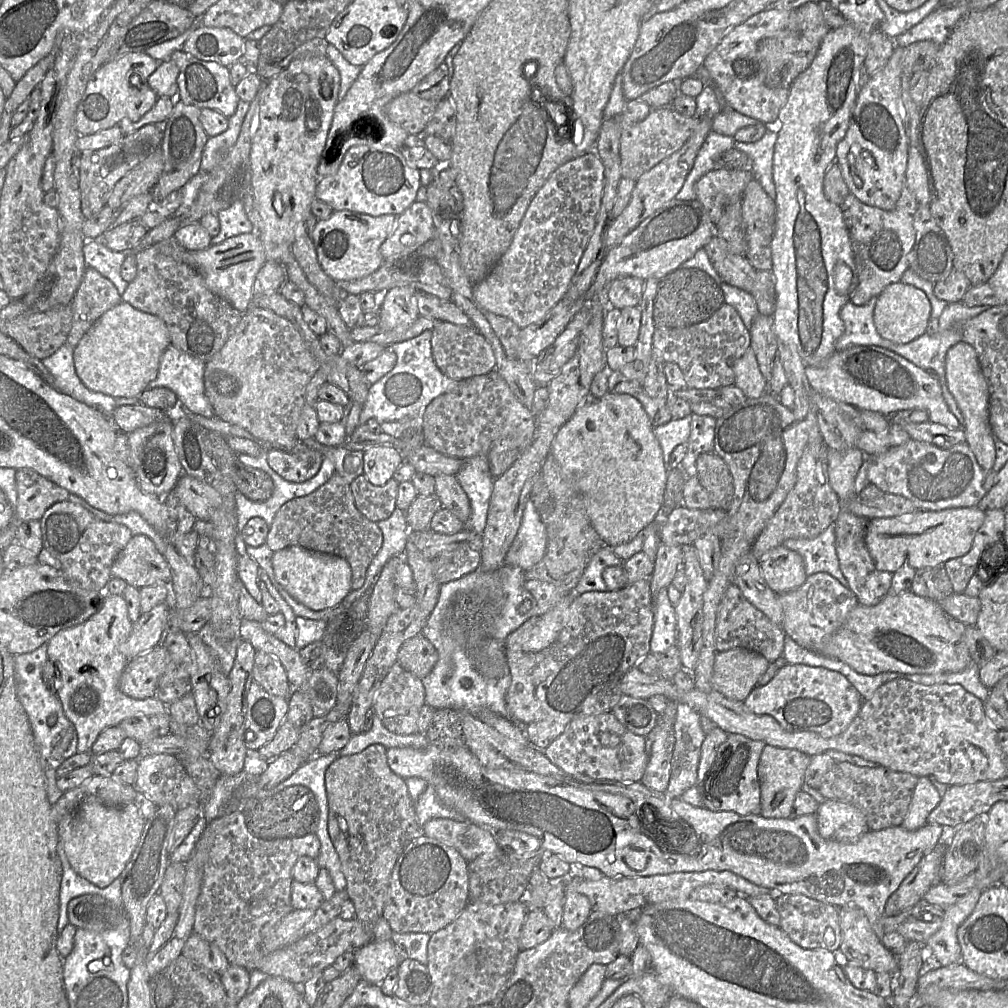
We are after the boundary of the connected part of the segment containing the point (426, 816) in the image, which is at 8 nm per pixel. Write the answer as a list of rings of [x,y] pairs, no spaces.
[[[428,784],[425,790],[415,800],[417,822],[422,833],[422,827],[432,818],[448,818],[457,821],[467,820],[456,810],[446,806],[436,795],[432,785]]]

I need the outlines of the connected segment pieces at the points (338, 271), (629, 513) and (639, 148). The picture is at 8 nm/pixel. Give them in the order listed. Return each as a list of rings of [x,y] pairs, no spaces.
[[[349,210],[333,211],[327,219],[319,219],[313,230],[313,242],[318,261],[325,273],[336,282],[356,280],[376,271],[383,263],[380,247],[394,228],[397,215],[371,216]]]
[[[610,390],[601,398],[584,401],[555,433],[551,454],[581,496],[592,526],[606,545],[616,547],[633,540],[654,520],[663,505],[668,469],[649,417],[631,395]]]
[[[671,107],[654,108],[644,120],[634,124],[626,123],[621,114],[617,119],[621,128],[619,143],[621,175],[634,181],[663,159],[680,150],[699,122],[698,117],[682,116]]]

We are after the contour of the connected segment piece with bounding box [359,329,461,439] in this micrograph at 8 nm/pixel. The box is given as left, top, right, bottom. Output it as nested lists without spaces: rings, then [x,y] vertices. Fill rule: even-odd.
[[[424,330],[411,339],[394,342],[385,349],[397,355],[395,367],[380,380],[370,385],[369,393],[359,417],[359,425],[375,418],[382,431],[399,439],[408,429],[423,429],[423,416],[429,403],[436,397],[454,390],[461,380],[444,375],[432,355],[432,330]]]

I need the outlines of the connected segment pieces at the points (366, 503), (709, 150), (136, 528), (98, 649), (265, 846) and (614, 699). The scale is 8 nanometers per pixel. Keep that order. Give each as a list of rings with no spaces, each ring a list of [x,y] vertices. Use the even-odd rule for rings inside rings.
[[[362,474],[350,487],[357,509],[373,522],[388,519],[397,508],[399,482],[394,477],[383,486],[375,486]]]
[[[711,131],[701,146],[681,190],[675,197],[678,200],[696,199],[695,183],[706,173],[716,169],[720,157],[726,151],[734,148],[735,144],[736,142],[732,136],[725,136]]]
[[[70,493],[69,500],[73,503],[81,505],[103,521],[115,522],[128,527],[133,536],[139,534],[146,535],[153,541],[157,550],[164,555],[166,549],[165,539],[139,513],[132,511],[124,514],[110,515],[91,506],[84,499],[75,494]]]
[[[105,593],[98,612],[85,622],[60,631],[47,643],[48,660],[60,674],[55,693],[62,704],[64,715],[76,730],[79,753],[90,752],[103,730],[119,725],[130,716],[169,715],[169,706],[156,696],[136,699],[124,694],[119,688],[121,674],[129,661],[121,652],[121,645],[127,641],[132,625],[123,595]]]
[[[240,809],[224,814],[225,825],[216,835],[204,868],[201,892],[196,902],[193,932],[215,944],[226,956],[229,965],[237,965],[252,971],[258,969],[269,976],[284,978],[302,986],[318,972],[333,965],[338,956],[346,951],[355,951],[373,939],[371,930],[356,918],[345,920],[337,916],[316,931],[298,941],[265,954],[261,948],[262,929],[277,924],[293,911],[291,905],[292,868],[301,856],[317,859],[320,841],[315,834],[301,837],[265,840],[253,836],[247,829]]]
[[[650,578],[647,579],[642,579],[639,580],[637,582],[634,582],[632,584],[628,584],[627,586],[625,586],[623,589],[617,590],[617,591],[611,591],[611,592],[586,592],[586,593],[581,593],[581,594],[576,594],[573,599],[572,602],[568,608],[568,610],[566,611],[566,623],[563,626],[562,630],[560,631],[558,637],[555,639],[555,641],[553,641],[549,646],[547,646],[546,648],[537,651],[537,652],[532,652],[532,651],[524,651],[522,649],[522,645],[529,639],[531,631],[533,630],[536,621],[535,618],[539,617],[538,616],[534,616],[530,619],[528,619],[526,622],[524,622],[519,628],[517,628],[516,630],[514,630],[513,632],[511,632],[509,634],[509,636],[506,638],[505,640],[505,644],[506,644],[506,656],[507,656],[507,660],[508,660],[508,665],[509,665],[509,669],[510,669],[510,686],[507,688],[506,690],[506,695],[505,695],[505,700],[506,700],[506,704],[507,704],[507,709],[509,712],[509,715],[511,716],[511,718],[517,722],[520,725],[528,725],[534,722],[539,722],[539,721],[557,721],[557,722],[561,722],[563,724],[566,724],[566,726],[574,719],[581,717],[581,716],[590,716],[590,715],[597,715],[597,714],[602,714],[602,713],[607,713],[607,712],[611,712],[612,709],[616,706],[616,704],[619,702],[620,698],[623,696],[623,693],[621,691],[621,682],[622,679],[624,678],[624,676],[626,675],[626,673],[633,667],[637,666],[638,663],[648,654],[650,654],[650,642],[651,642],[651,638],[652,638],[652,634],[653,634],[653,630],[654,630],[654,622],[655,622],[655,601],[654,598],[651,594],[650,591]]]

